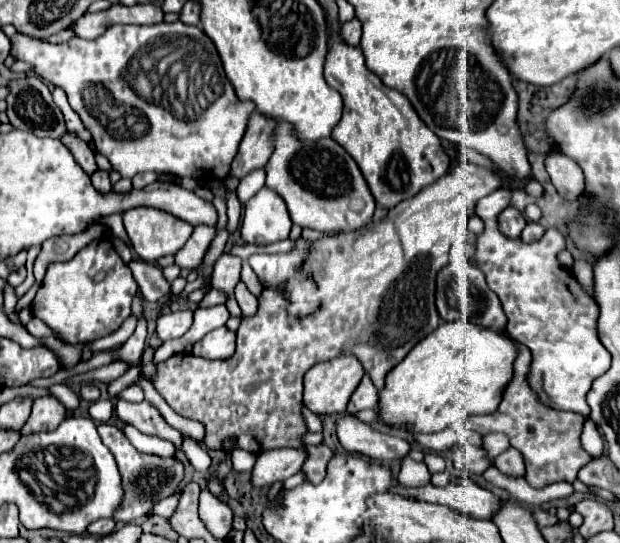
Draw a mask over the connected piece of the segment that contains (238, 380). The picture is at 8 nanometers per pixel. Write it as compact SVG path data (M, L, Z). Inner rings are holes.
M464 160L460 166L456 166L450 174L442 176L440 180L436 180L434 184L422 188L416 196L412 198L406 198L402 200L402 204L394 206L388 216L384 216L380 222L376 224L370 224L362 230L354 230L354 232L344 232L340 236L334 236L334 238L322 238L322 240L316 240L310 244L310 250L308 250L308 260L302 264L302 270L304 272L310 272L310 278L314 280L314 284L318 286L318 294L320 294L320 306L318 306L318 312L312 312L310 316L290 316L290 300L286 300L286 294L282 292L282 288L262 288L260 296L258 296L258 310L254 316L242 316L242 322L240 322L240 328L236 332L236 352L230 356L230 358L224 358L224 360L206 360L206 358L198 358L198 356L192 356L192 354L176 354L172 358L168 358L166 362L160 362L156 366L156 374L152 378L152 386L158 390L158 394L184 418L190 418L190 420L198 420L204 424L204 440L200 440L200 444L206 444L208 450L226 450L224 448L224 442L234 438L236 442L232 444L232 450L246 450L250 454L260 454L264 450L272 450L272 448L298 448L298 450L304 450L306 452L306 460L300 468L300 472L304 474L304 480L310 482L310 484L320 484L324 478L326 478L326 466L330 462L330 458L334 456L334 452L320 444L320 446L308 446L304 444L304 434L308 432L306 428L306 422L304 422L304 416L302 416L302 376L306 374L306 370L310 370L314 364L318 362L326 362L326 360L332 360L330 356L330 348L332 348L332 336L334 336L334 358L336 356L344 356L344 354L352 354L360 360L360 364L364 366L366 374L372 378L374 386L376 388L382 388L384 386L384 376L422 340L426 338L428 334L432 334L438 326L440 326L440 316L438 316L438 310L436 310L436 304L434 304L434 290L436 290L436 274L442 266L448 264L448 250L450 250L450 242L452 242L452 236L454 236L454 230L456 230L456 224L458 224L458 216L462 214L464 218L468 214L474 214L474 206L476 206L476 200L480 200L482 196L488 196L490 192L498 190L500 188L500 176L498 172L492 172L488 168L480 168L468 160Z

